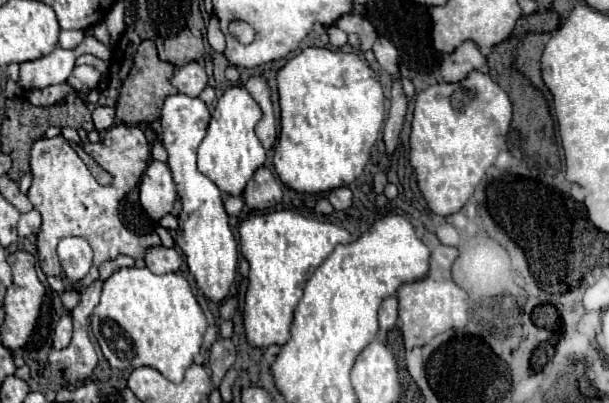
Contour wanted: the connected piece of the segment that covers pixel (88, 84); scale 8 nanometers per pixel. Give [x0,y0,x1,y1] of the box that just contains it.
[67,66,101,92]

